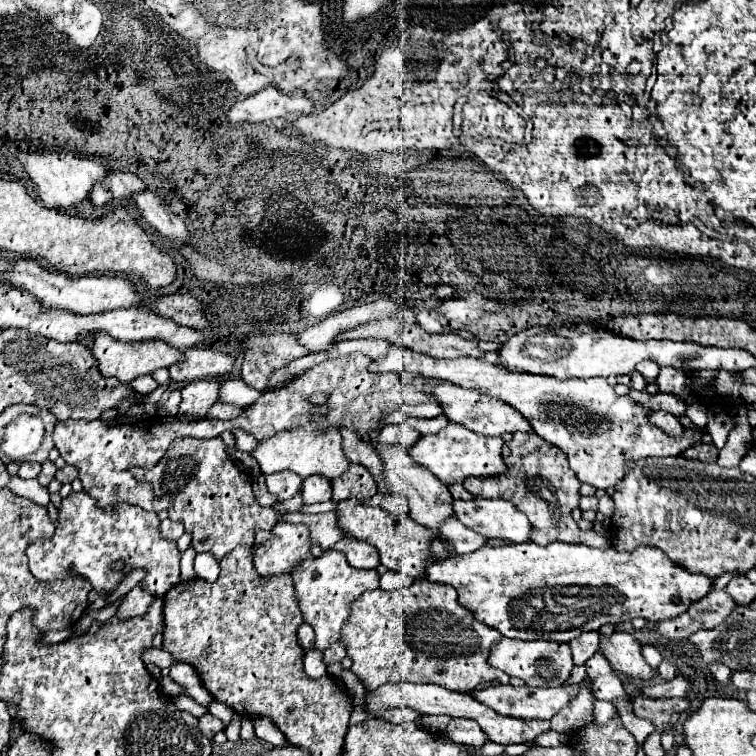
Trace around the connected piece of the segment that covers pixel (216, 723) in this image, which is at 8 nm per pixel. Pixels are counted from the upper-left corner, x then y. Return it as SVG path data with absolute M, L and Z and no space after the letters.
M205 713L205 715L199 717L199 729L203 731L203 735L207 735L207 739L213 739L213 735L217 731L223 731L225 727L217 717L213 717L211 713Z

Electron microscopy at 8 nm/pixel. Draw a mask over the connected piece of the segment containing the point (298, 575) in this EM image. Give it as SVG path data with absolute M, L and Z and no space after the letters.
M331 549L325 555L317 559L307 559L299 567L295 567L293 583L295 583L295 597L303 613L303 621L309 623L315 631L315 641L311 649L325 651L329 645L333 645L339 639L339 631L349 617L351 603L363 591L379 587L379 573L353 569L341 551Z

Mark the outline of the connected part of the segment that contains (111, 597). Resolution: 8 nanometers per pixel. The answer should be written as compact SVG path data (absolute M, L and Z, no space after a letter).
M133 570L119 585L113 593L109 594L107 597L109 605L114 603L117 599L128 593L135 585L137 585L145 577L145 571L143 570Z

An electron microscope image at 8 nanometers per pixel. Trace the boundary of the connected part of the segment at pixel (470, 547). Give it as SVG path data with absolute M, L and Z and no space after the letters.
M453 515L451 519L447 519L447 523L443 523L443 527L439 527L437 535L443 537L455 553L473 553L487 541L487 537L463 527L463 523L459 523L459 519L455 519Z

